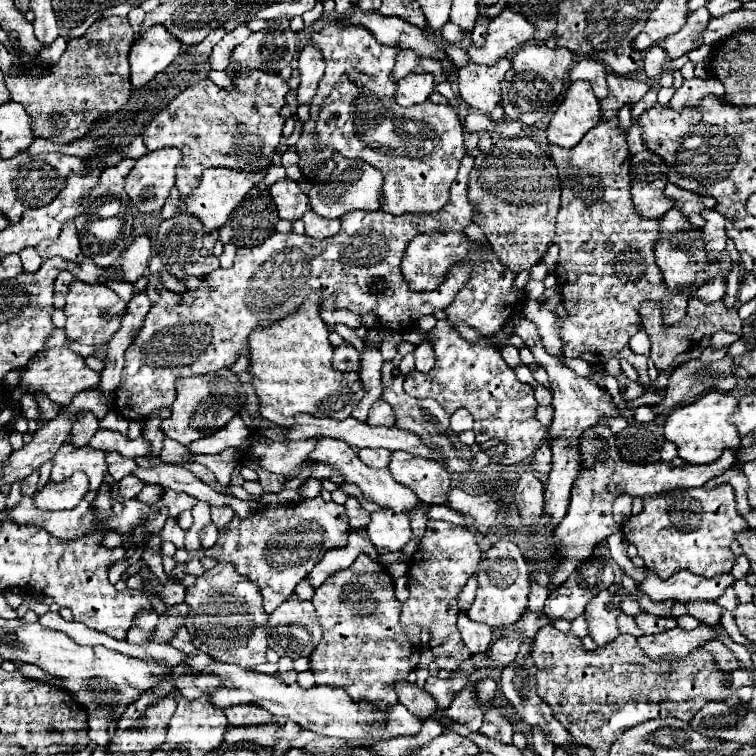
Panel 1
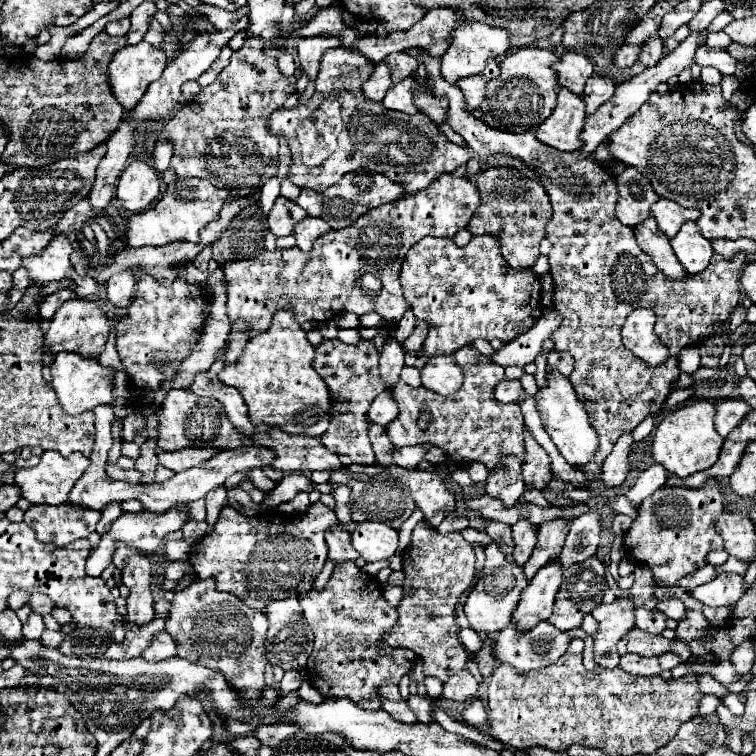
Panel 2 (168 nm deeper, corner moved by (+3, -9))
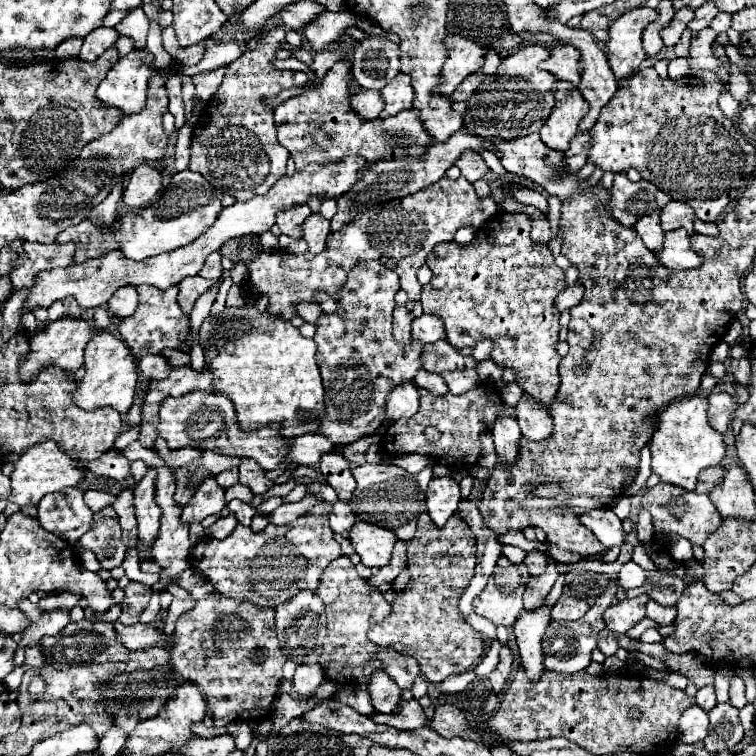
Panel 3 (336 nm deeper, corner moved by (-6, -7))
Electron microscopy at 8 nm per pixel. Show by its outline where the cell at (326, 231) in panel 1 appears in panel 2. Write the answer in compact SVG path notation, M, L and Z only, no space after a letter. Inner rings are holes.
M306 216L304 220L300 220L294 228L294 236L296 236L296 246L304 252L312 250L312 244L316 238L320 238L324 232L330 232L330 226L326 220L322 218L312 218Z

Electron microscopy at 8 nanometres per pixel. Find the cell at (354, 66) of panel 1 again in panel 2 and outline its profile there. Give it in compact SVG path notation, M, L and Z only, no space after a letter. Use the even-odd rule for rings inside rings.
M330 48L324 52L316 80L316 92L308 104L296 104L290 110L278 108L270 120L274 134L284 134L292 150L292 166L288 178L298 188L324 192L342 174L350 170L370 170L388 176L404 186L404 196L424 190L434 176L454 172L474 154L466 146L458 146L438 130L422 112L408 116L390 112L362 94L362 82L374 74L374 62L354 48ZM316 100L316 102L314 102ZM308 114L308 116L306 116ZM312 140L312 148L310 148ZM308 152L312 154L308 162ZM316 156L320 162L316 162Z

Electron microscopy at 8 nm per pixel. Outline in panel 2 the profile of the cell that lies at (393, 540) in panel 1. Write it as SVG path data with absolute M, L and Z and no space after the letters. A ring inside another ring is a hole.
M376 520L360 522L352 532L352 546L366 562L386 560L398 550L398 530Z

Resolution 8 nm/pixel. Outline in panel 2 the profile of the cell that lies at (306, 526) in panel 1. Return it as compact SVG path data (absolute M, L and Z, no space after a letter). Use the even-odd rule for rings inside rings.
M322 502L312 504L304 516L294 518L294 520L286 520L284 516L274 514L274 512L248 518L248 516L238 514L238 510L234 510L232 506L226 506L220 510L220 518L214 524L212 532L208 532L200 544L196 542L192 546L190 562L198 578L214 576L216 586L222 592L232 592L234 596L244 600L250 608L264 610L272 600L304 596L306 592L310 592L314 578L320 574L328 558L328 546L326 546L324 534L332 526L338 526L336 514L334 510L326 508Z

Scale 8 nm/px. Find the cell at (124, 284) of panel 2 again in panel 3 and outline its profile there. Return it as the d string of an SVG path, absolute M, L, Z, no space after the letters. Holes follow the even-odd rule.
M125 286L125 288L117 290L113 294L113 298L109 298L107 308L117 318L133 316L133 312L137 308L137 290L133 290L133 286Z

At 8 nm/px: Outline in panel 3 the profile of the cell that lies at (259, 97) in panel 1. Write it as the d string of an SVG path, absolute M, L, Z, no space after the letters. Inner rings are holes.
M281 26L271 28L267 36L259 40L255 50L245 52L229 64L217 94L209 100L197 126L193 128L189 168L205 176L207 182L223 194L231 194L235 200L251 200L257 194L267 194L277 178L285 174L289 152L279 144L273 112L265 110L261 96L305 86L309 78L305 72L273 68L271 60L275 58L277 44L283 42L283 38L285 30Z

